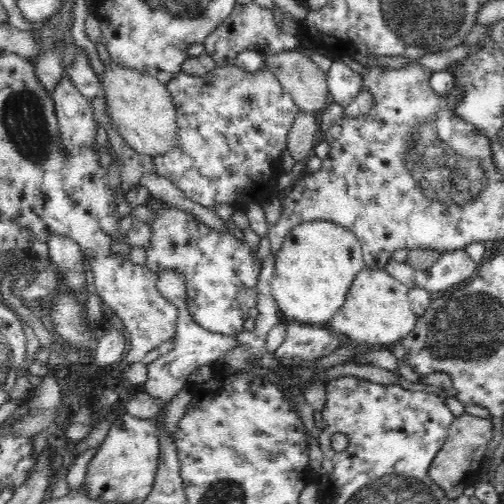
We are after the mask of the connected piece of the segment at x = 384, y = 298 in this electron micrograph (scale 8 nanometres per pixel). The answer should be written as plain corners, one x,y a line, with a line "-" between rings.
364,267
357,273
344,304
334,314
329,326
348,336
354,345
391,347
410,334
417,324
418,317
412,310
408,291
408,286
396,280
385,269

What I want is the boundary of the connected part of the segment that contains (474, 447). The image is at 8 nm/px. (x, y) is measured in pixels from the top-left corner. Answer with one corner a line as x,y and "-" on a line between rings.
468,413
453,418
447,432
446,442
436,453
431,467
428,469
429,477
449,499
462,496
464,488
458,488
460,484
465,484
466,487
472,485
477,479
476,473
484,464
486,450
492,438
494,438
494,423
490,421
490,418
480,418

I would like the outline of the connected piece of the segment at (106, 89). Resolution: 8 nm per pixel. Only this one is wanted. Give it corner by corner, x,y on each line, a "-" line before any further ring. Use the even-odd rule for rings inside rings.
114,62
105,69
101,95
105,98
107,112
110,113
119,134
128,142
128,146
139,154
151,157
166,154
175,147
178,112
166,86
144,72
129,70

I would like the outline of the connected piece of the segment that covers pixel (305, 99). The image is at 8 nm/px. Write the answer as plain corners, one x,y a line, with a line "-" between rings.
295,49
264,56
264,66
280,82
300,112
315,114
330,102
326,74
305,54

